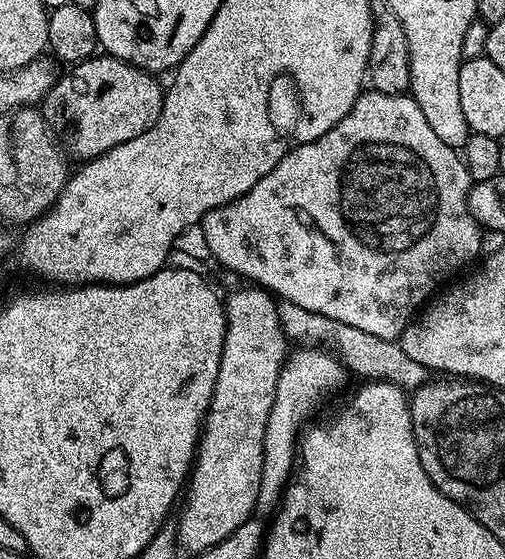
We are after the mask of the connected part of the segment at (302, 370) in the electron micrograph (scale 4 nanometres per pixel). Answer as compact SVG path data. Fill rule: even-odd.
M305 345L297 350L299 351L294 355L292 352L285 360L285 367L281 370L279 385L275 391L275 405L271 409L271 417L267 423L263 477L257 498L258 516L269 517L274 514L275 508L283 498L285 488L294 478L295 452L298 450L299 436L303 428L310 422L308 419L324 405L325 399L331 398L344 385L345 375L347 376L344 362L332 350L322 349L317 345Z

